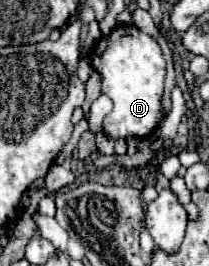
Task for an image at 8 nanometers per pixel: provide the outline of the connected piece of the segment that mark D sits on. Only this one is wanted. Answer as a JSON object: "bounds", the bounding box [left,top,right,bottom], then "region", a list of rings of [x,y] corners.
{"bounds":[89,26,165,138],"region":[[[117,26],[109,36],[103,36],[89,52],[93,70],[101,76],[103,94],[113,100],[113,110],[103,120],[103,130],[113,138],[145,138],[163,118],[163,86],[165,58],[161,46],[135,26]]]}

